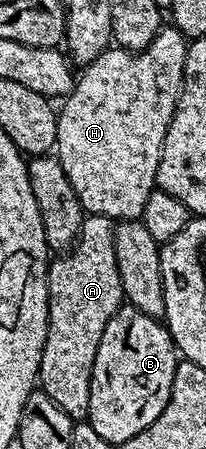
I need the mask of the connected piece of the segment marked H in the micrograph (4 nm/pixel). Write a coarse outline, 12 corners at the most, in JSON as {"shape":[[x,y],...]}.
{"shape":[[187,37],[80,69],[55,155],[82,208],[140,220]]}

